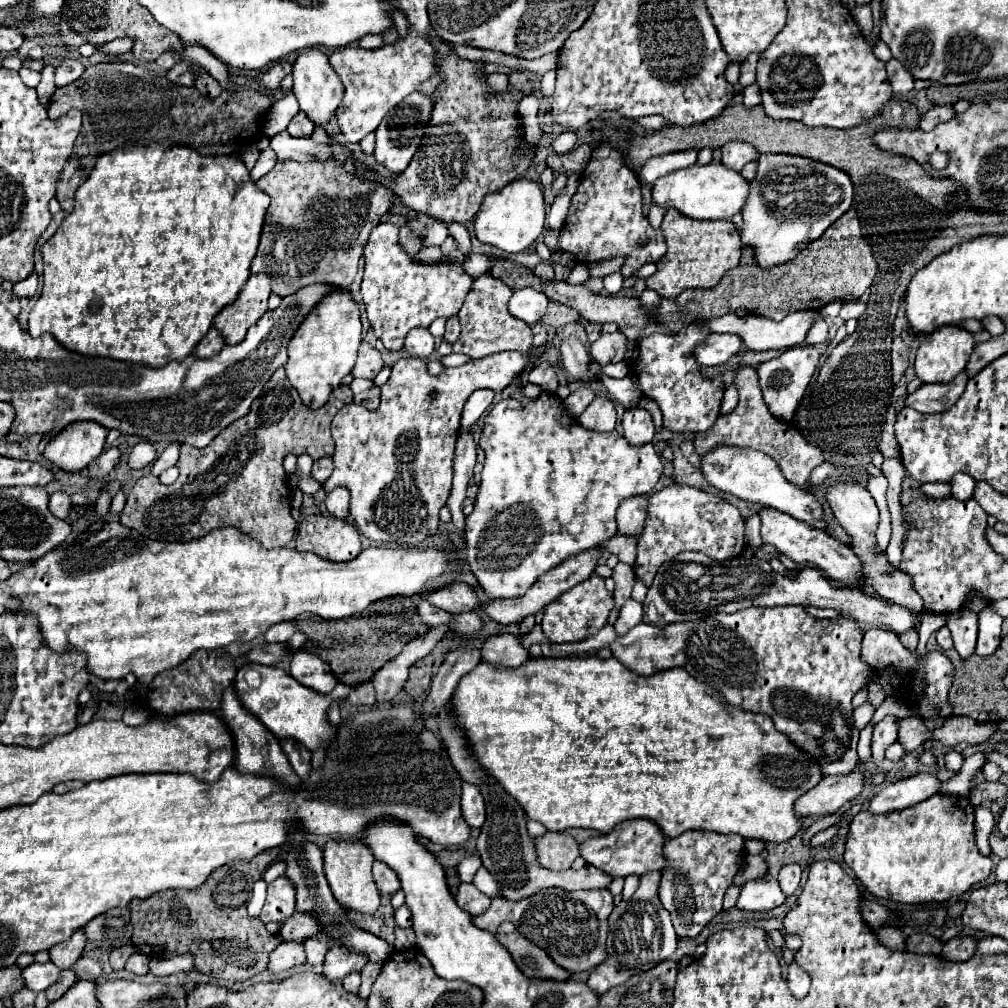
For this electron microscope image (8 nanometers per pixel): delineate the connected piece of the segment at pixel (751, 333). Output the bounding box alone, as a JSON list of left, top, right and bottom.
[708,311,817,351]

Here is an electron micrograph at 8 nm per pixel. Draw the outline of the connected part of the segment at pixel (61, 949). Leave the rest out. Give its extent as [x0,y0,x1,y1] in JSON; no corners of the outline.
[50,931,86,969]

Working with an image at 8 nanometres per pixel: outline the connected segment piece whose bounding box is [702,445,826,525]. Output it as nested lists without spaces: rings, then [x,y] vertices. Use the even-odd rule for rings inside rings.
[[[720,445],[720,447],[712,449],[706,457],[702,457],[702,473],[704,473],[706,481],[720,491],[736,495],[738,499],[744,499],[744,501],[764,505],[764,507],[774,507],[778,511],[788,513],[790,517],[796,517],[802,523],[816,525],[826,519],[822,501],[816,499],[810,491],[792,485],[784,477],[784,473],[776,465],[776,461],[772,461],[772,457],[768,457],[766,453],[760,453],[756,449]]]

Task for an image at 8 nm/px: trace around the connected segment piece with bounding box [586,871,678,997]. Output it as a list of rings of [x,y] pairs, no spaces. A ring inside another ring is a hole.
[[[658,871],[642,875],[638,891],[628,901],[622,901],[618,907],[614,907],[614,911],[608,919],[608,923],[610,923],[610,933],[608,933],[608,941],[606,941],[608,957],[604,963],[600,963],[590,973],[590,977],[586,981],[586,985],[594,993],[598,993],[598,997],[602,993],[606,993],[608,989],[626,983],[632,975],[644,973],[644,971],[656,967],[658,963],[670,959],[672,953],[676,951],[678,937],[670,923],[670,915],[662,907],[662,901],[658,897],[660,877],[662,875]]]

